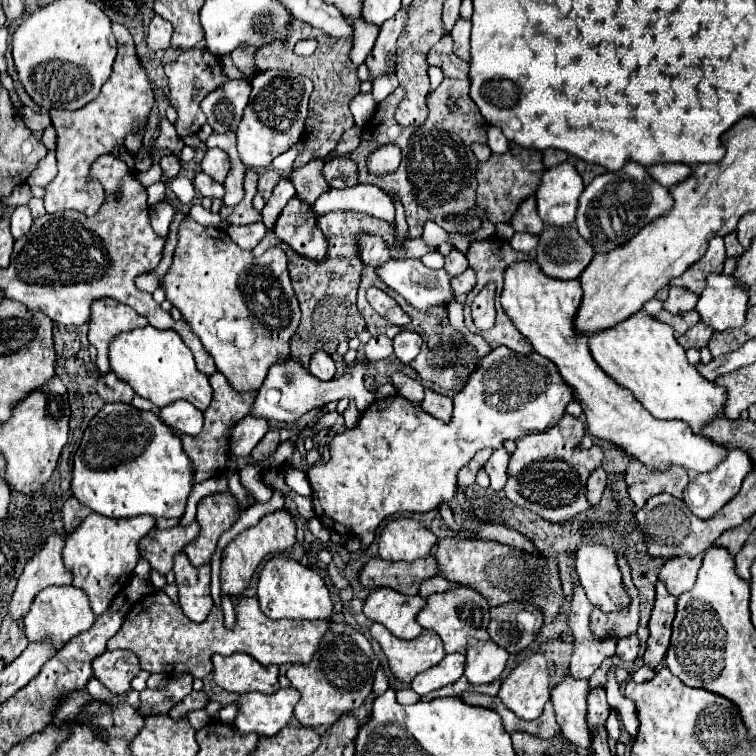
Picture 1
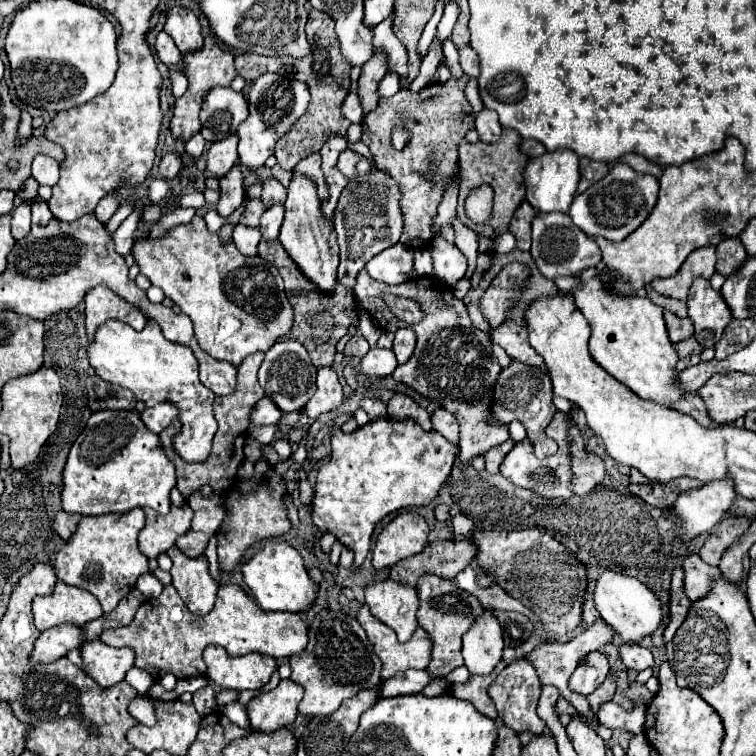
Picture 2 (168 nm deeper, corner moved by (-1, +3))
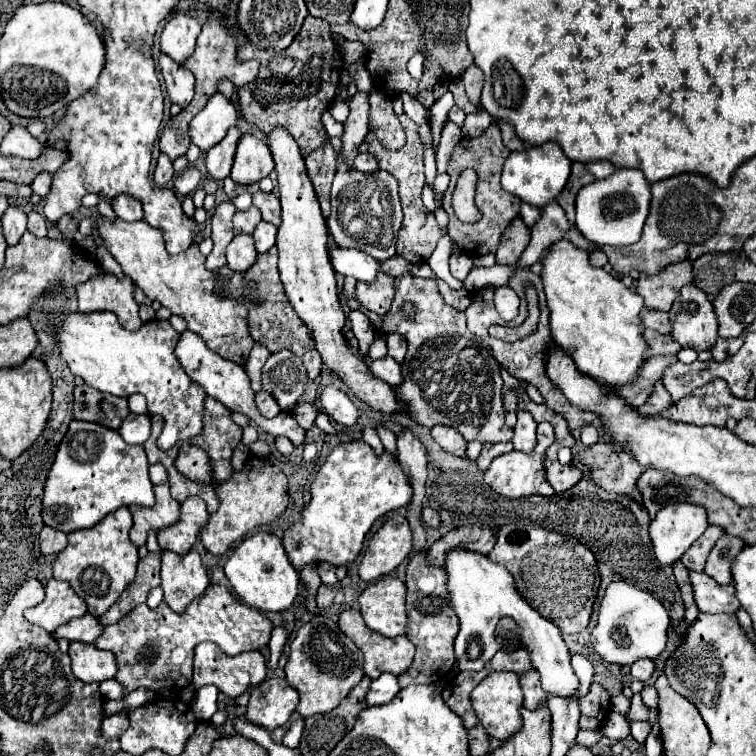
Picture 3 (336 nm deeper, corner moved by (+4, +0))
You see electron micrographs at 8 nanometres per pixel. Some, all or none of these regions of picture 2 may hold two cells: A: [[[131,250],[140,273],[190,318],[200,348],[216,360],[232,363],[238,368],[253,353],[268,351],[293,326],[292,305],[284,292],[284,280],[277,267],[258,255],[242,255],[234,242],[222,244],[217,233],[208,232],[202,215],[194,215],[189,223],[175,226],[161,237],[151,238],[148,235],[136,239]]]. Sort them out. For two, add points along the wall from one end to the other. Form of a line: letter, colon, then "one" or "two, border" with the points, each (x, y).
A: one

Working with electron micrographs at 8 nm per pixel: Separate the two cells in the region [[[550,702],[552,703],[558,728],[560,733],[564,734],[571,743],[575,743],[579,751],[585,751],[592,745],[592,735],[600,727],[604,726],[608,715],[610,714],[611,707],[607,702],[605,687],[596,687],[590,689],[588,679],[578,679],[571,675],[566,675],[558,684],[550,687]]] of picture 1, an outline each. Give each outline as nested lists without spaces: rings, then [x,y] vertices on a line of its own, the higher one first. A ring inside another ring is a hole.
[[[566,675],[558,684],[550,687],[552,703],[558,728],[579,751],[592,745],[592,733],[586,721],[586,701],[590,687],[588,679]]]
[[[605,687],[590,689],[586,701],[586,721],[590,733],[594,734],[600,726],[605,725],[611,709]]]

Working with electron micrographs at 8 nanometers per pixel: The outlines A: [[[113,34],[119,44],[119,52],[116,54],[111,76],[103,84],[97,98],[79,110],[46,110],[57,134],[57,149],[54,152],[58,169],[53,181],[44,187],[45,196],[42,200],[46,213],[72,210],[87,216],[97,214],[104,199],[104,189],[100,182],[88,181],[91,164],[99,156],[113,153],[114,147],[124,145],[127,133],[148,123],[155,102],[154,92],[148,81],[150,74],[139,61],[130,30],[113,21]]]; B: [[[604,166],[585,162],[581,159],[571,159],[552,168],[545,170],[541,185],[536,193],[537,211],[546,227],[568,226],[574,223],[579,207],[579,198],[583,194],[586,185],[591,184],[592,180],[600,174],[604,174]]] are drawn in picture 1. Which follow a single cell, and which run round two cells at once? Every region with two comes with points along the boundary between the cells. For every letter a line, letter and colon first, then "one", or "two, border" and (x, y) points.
A: one
B: two, border (573, 159), (576, 171), (586, 184)

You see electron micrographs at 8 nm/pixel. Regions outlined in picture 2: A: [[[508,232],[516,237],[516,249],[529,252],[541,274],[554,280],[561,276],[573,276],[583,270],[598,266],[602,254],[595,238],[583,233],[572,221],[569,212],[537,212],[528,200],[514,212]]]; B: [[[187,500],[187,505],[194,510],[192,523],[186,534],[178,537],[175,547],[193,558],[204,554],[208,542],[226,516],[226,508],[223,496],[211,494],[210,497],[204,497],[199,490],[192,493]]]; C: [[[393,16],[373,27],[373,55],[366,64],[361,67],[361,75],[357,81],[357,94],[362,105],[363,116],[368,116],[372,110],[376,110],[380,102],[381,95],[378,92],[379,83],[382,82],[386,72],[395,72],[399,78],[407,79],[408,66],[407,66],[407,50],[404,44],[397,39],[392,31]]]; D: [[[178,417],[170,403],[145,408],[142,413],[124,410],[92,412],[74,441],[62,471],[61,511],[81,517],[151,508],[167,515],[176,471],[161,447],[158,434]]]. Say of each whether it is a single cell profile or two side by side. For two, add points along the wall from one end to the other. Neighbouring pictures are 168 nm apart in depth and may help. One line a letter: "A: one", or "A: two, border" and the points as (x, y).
A: two, border (536, 211), (530, 224), (529, 251)
B: one
C: two, border (373, 52), (380, 51), (385, 56), (388, 71)
D: two, border (138, 412), (137, 414), (143, 424), (157, 434)

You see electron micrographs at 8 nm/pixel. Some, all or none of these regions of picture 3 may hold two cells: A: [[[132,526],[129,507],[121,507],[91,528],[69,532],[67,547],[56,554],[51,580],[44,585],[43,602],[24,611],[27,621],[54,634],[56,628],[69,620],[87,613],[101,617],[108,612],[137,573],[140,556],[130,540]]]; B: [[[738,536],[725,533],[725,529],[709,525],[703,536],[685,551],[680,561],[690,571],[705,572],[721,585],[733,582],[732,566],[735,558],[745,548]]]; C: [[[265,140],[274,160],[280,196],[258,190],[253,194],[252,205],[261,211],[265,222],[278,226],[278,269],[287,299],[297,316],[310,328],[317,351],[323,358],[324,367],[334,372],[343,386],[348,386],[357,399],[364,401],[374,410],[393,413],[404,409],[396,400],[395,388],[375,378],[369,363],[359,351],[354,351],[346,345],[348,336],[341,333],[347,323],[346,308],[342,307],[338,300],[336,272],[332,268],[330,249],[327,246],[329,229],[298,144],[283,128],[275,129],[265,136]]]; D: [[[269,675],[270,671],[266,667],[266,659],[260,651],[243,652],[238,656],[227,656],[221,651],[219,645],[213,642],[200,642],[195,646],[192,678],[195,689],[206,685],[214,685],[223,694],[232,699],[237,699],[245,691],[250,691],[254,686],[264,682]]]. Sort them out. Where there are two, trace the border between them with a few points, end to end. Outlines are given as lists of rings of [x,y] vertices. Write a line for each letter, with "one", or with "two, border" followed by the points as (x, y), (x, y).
A: two, border (52, 576), (54, 579), (65, 581), (84, 601), (88, 612)
B: two, border (725, 534), (714, 544), (708, 553), (704, 570)
C: two, border (280, 196), (281, 221), (278, 227)
D: one

